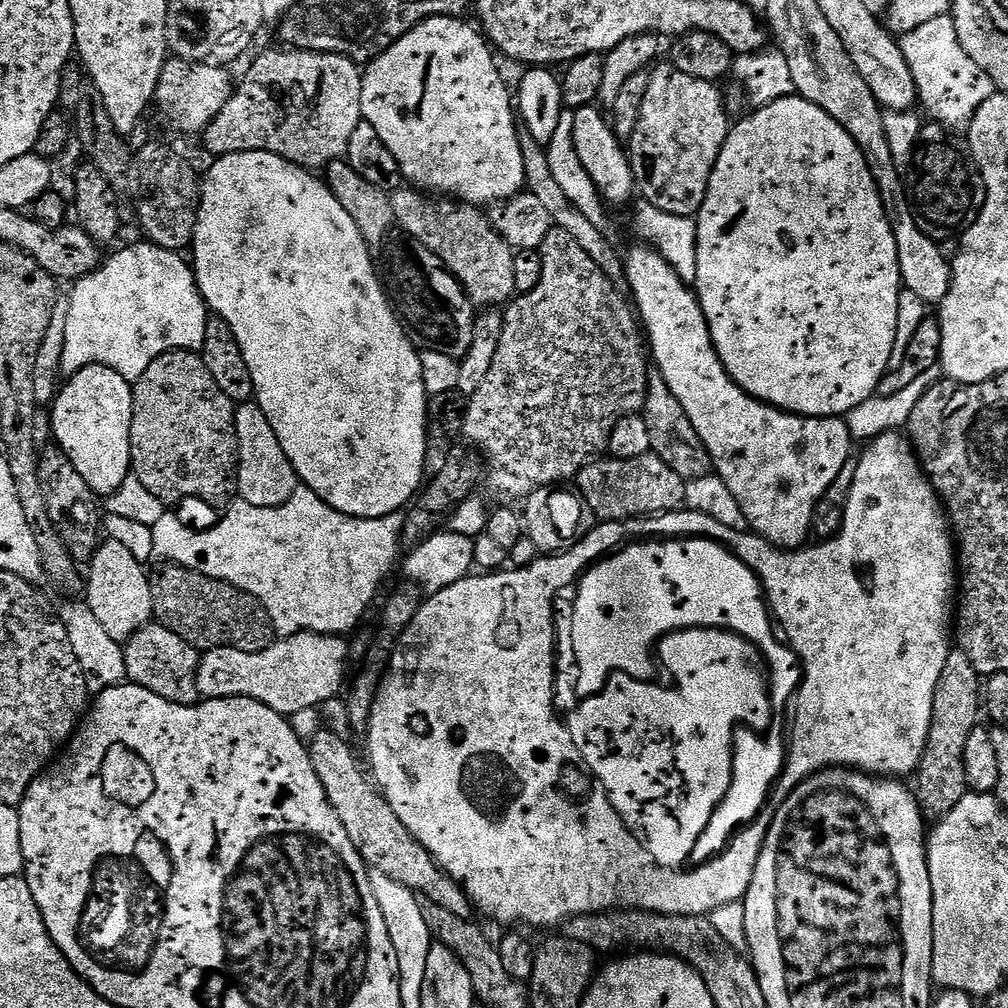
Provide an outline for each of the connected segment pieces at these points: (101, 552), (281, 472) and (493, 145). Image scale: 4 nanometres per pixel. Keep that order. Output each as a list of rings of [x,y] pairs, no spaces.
[[[105,539],[97,547],[86,568],[86,603],[88,609],[102,622],[106,634],[121,642],[127,641],[139,628],[153,619],[152,582],[145,565],[134,558],[121,543]]]
[[[240,402],[236,404],[236,437],[240,459],[236,465],[236,491],[239,499],[259,508],[277,508],[296,493],[298,481],[296,471],[274,434],[274,426],[262,414],[259,404]]]
[[[431,16],[430,19],[422,21],[414,30],[410,30],[398,42],[391,44],[382,55],[371,61],[363,73],[362,114],[364,119],[370,122],[370,126],[374,126],[374,130],[378,130],[378,135],[382,137],[382,142],[386,142],[390,154],[394,154],[394,158],[398,158],[398,166],[409,185],[420,190],[427,190],[432,194],[443,194],[445,197],[455,198],[465,204],[491,206],[499,201],[517,196],[524,188],[522,146],[518,146],[518,134],[516,133],[518,116],[514,111],[513,93],[510,88],[508,92],[499,70],[496,69],[497,57],[494,55],[489,41],[475,27],[472,29],[470,25],[464,23],[468,22],[460,18]]]

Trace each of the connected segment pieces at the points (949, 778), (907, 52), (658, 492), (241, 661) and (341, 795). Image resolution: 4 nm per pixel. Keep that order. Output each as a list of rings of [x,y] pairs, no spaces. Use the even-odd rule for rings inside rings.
[[[959,650],[949,651],[946,666],[942,666],[942,674],[938,678],[938,686],[932,699],[932,721],[930,734],[926,738],[924,753],[920,765],[914,773],[914,795],[920,802],[920,810],[929,821],[940,820],[962,798],[968,790],[966,782],[966,762],[962,762],[962,754],[966,754],[966,738],[970,738],[970,730],[978,726],[976,715],[982,712],[982,677],[970,666],[970,658]]]
[[[951,15],[930,18],[916,30],[903,33],[898,40],[902,54],[914,74],[919,107],[928,111],[929,121],[941,124],[949,130],[966,130],[972,125],[974,114],[986,102],[997,95],[994,82],[958,42],[958,30],[954,30]]]
[[[653,451],[642,458],[597,458],[574,478],[575,487],[597,521],[638,520],[685,507],[686,481]]]
[[[299,632],[297,636],[277,639],[260,652],[243,652],[233,648],[210,648],[200,657],[196,674],[201,697],[218,700],[221,696],[245,696],[254,698],[263,707],[290,718],[298,710],[319,709],[327,700],[333,699],[344,684],[344,667],[348,664],[348,644],[343,635],[326,632]]]
[[[321,730],[313,734],[306,747],[314,774],[318,774],[318,782],[322,782],[322,790],[326,790],[330,806],[334,806],[334,814],[338,814],[338,822],[342,822],[346,834],[350,834],[350,842],[354,842],[364,863],[371,871],[387,874],[394,878],[394,882],[402,882],[402,886],[411,892],[430,898],[430,902],[450,910],[450,914],[471,917],[474,905],[463,887],[457,880],[450,878],[450,874],[440,868],[430,850],[426,850],[426,846],[422,846],[422,842],[418,842],[418,838],[414,838],[414,834],[402,826],[398,814],[390,810],[390,802],[386,802],[375,783],[366,775],[362,764],[360,769],[348,743],[343,736]]]

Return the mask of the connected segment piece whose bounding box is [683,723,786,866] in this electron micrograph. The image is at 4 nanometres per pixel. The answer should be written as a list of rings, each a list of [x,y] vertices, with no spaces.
[[[775,723],[765,728],[740,728],[736,730],[733,739],[732,771],[730,772],[730,779],[727,784],[728,788],[725,789],[725,795],[722,800],[712,807],[708,821],[705,827],[701,829],[702,835],[701,837],[697,837],[696,845],[694,845],[693,849],[689,850],[687,856],[684,856],[683,863],[685,866],[704,864],[707,860],[713,859],[731,841],[737,830],[753,823],[756,817],[760,815],[762,809],[765,807],[764,799],[767,798],[768,792],[770,796],[770,789],[780,779],[780,773],[784,771],[786,750],[778,742],[777,730],[778,728]]]

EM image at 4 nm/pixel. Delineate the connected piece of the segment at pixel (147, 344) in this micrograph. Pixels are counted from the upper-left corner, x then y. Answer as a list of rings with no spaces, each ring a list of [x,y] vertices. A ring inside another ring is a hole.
[[[151,242],[143,243],[116,252],[109,260],[107,257],[95,272],[81,276],[71,285],[72,296],[67,297],[66,346],[60,363],[65,377],[78,374],[78,370],[91,364],[101,364],[135,382],[146,374],[146,366],[164,352],[203,349],[210,309],[200,296],[191,263],[181,253],[159,248]]]

